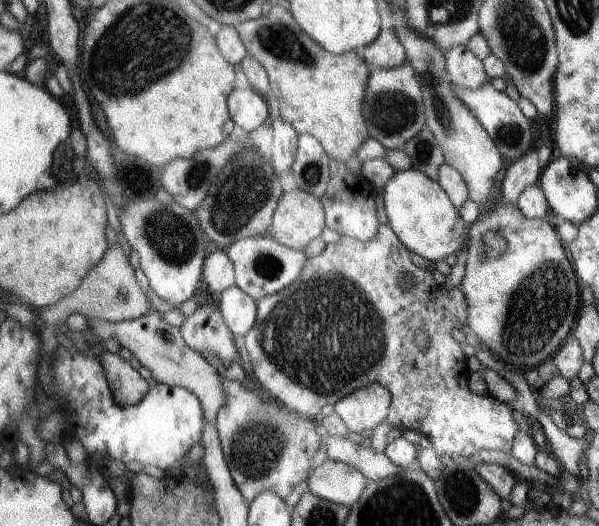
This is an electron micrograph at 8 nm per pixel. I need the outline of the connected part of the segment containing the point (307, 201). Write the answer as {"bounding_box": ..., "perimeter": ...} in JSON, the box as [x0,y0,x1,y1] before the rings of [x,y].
{"bounding_box":[271,187,327,251],"perimeter":[[[300,187],[285,192],[277,208],[271,235],[282,244],[304,251],[326,230],[327,212],[321,200]]]}

